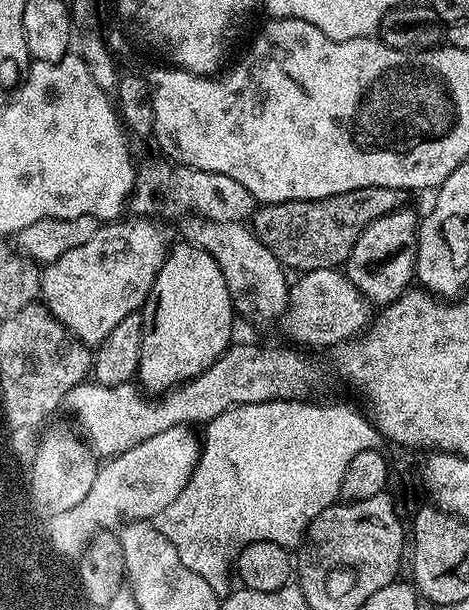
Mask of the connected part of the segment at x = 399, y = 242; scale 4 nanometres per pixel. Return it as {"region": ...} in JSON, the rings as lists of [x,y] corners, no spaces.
{"region":[[[403,206],[392,214],[384,214],[384,218],[376,218],[376,222],[353,237],[344,271],[352,286],[356,286],[356,290],[360,290],[360,294],[364,294],[371,305],[393,304],[411,287],[418,257],[419,223],[419,213],[414,213],[410,206]]]}

